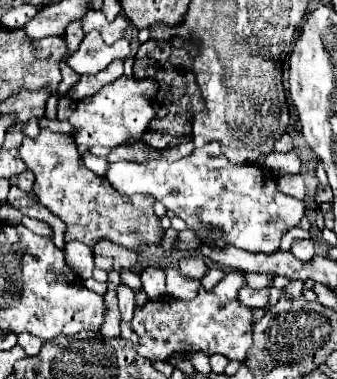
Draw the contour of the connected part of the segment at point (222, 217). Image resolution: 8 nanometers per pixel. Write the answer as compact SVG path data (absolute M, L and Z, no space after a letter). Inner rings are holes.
M210 141L202 147L196 147L188 157L182 157L178 161L162 161L162 159L150 159L146 163L132 163L132 161L116 161L110 165L106 179L112 183L114 189L126 195L134 193L150 193L154 199L164 203L174 215L186 221L188 229L192 229L200 245L206 243L208 247L228 247L234 245L238 249L246 251L278 251L280 239L300 223L300 219L306 213L306 205L300 199L294 199L278 189L276 179L266 177L264 171L256 165L234 165L228 161L228 157L220 151L218 141Z

